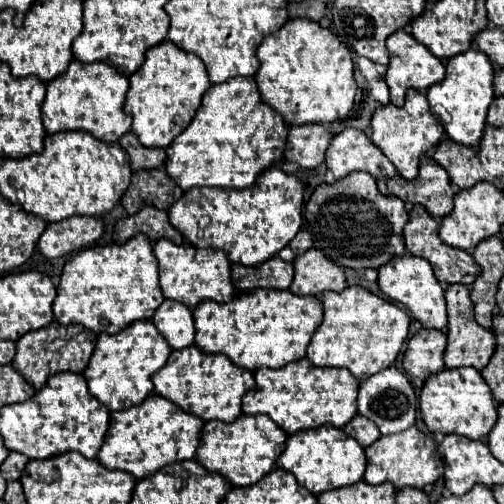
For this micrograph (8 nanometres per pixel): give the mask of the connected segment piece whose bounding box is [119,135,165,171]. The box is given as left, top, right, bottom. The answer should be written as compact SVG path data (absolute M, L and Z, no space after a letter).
M125 135L119 139L121 147L129 153L131 157L131 169L141 171L141 169L157 169L165 163L165 149L155 149L155 147L143 147L137 143L133 135Z

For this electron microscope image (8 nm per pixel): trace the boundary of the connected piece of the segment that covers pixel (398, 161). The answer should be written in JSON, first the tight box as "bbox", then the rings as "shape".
{"bbox":[371,91,443,179],"shape":[[[407,91],[407,99],[403,103],[403,107],[395,107],[393,103],[387,103],[387,105],[379,105],[375,111],[373,111],[373,117],[371,117],[371,141],[385,153],[385,157],[395,165],[397,173],[405,179],[415,179],[417,177],[417,169],[419,169],[419,157],[423,153],[427,153],[431,147],[435,147],[443,137],[443,127],[441,123],[431,115],[429,111],[429,103],[425,99],[425,95],[421,91]]]}

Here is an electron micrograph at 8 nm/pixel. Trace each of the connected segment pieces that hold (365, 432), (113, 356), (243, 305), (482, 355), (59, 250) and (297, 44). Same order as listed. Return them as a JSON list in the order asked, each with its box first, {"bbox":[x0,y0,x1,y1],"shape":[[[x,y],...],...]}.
[{"bbox":[343,415,381,447],"shape":[[[355,415],[345,427],[343,431],[347,431],[347,435],[351,435],[361,447],[371,445],[373,441],[377,441],[381,437],[379,429],[375,427],[375,423],[363,415]]]},{"bbox":[83,321,171,411],"shape":[[[135,321],[115,335],[101,333],[97,337],[95,351],[83,371],[83,377],[87,379],[91,395],[95,395],[95,399],[99,399],[99,403],[103,403],[109,411],[127,409],[139,405],[153,393],[151,375],[165,365],[169,353],[171,347],[151,321]]]},{"bbox":[193,289,323,371],"shape":[[[255,289],[227,303],[203,301],[193,309],[195,345],[207,353],[227,355],[247,371],[259,367],[281,367],[305,357],[313,331],[323,321],[323,305],[317,297],[299,297],[291,291]]]},{"bbox":[445,285,495,371],"shape":[[[449,285],[445,289],[445,301],[447,301],[447,315],[449,315],[449,323],[447,323],[447,349],[445,349],[445,367],[475,367],[477,371],[481,371],[493,351],[495,351],[495,335],[481,327],[475,319],[473,319],[473,303],[469,299],[469,287],[465,285]]]},{"bbox":[37,217,103,257],"shape":[[[99,217],[63,219],[63,223],[49,223],[37,241],[37,249],[43,257],[63,257],[71,251],[79,251],[103,235],[103,221]]]},{"bbox":[255,19,355,127],"shape":[[[289,19],[279,31],[263,37],[255,51],[259,71],[255,81],[261,101],[277,111],[287,127],[293,125],[327,125],[345,119],[355,99],[353,61],[349,49],[319,23],[309,19]]]}]

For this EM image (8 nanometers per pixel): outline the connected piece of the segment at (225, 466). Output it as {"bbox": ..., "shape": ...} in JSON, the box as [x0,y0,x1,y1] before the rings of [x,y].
{"bbox":[197,415,287,487],"shape":[[[239,415],[233,423],[207,421],[201,429],[197,447],[197,461],[211,473],[219,473],[233,487],[247,487],[257,483],[275,467],[275,459],[283,451],[287,433],[279,429],[267,415]]]}

